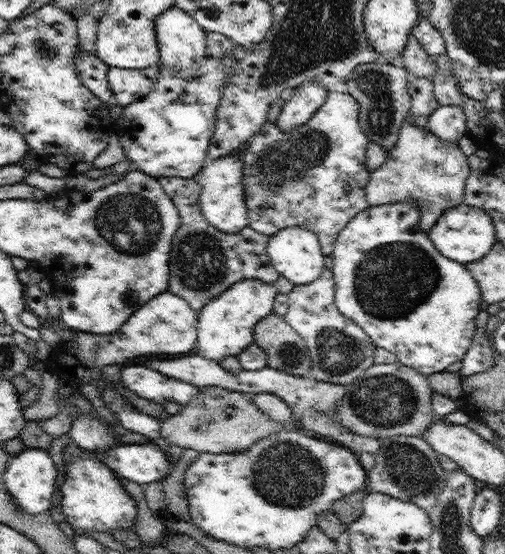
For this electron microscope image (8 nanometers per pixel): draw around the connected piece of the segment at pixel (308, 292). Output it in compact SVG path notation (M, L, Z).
M325 268L322 276L306 285L294 285L287 294L289 310L284 319L308 348L311 373L319 382L352 386L374 363L375 344L355 322L345 318L334 300L334 275Z

